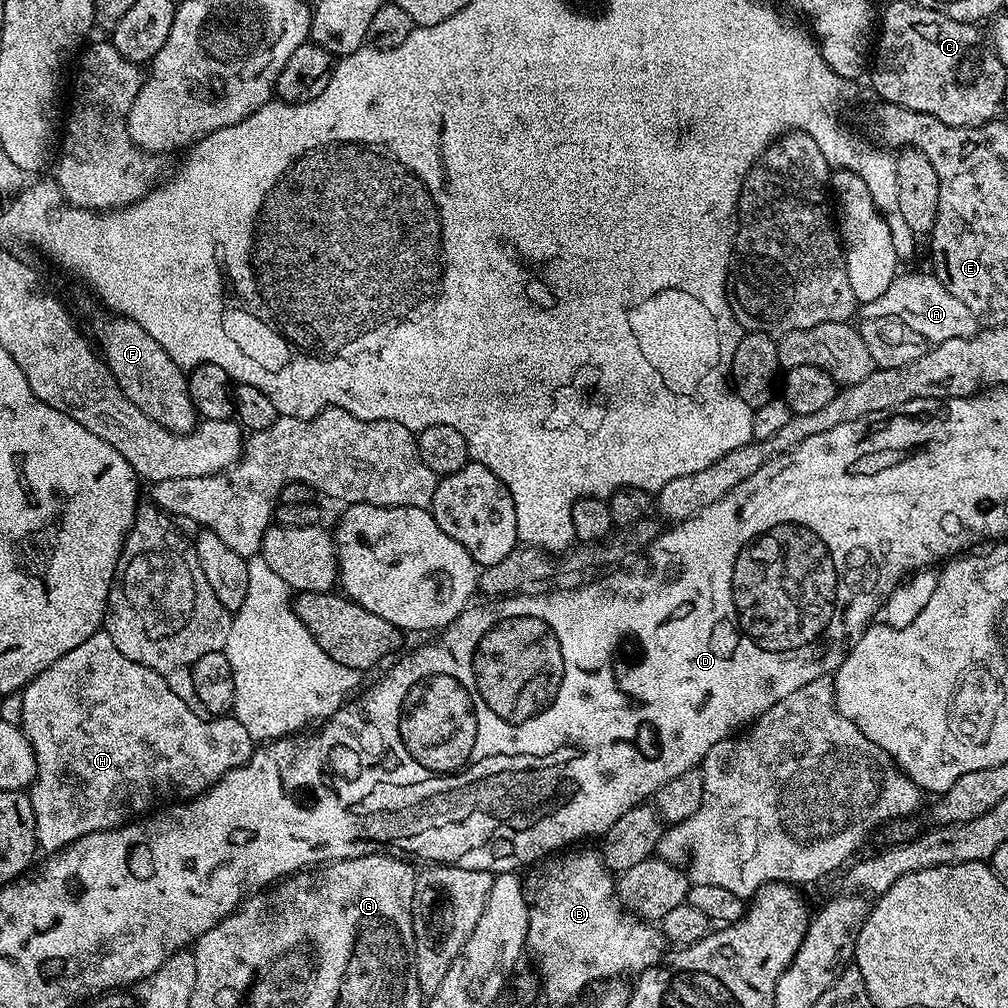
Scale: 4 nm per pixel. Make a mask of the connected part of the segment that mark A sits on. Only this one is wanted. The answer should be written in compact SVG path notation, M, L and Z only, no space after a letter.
M925 272L896 275L894 282L890 282L886 294L874 298L874 302L859 305L859 315L864 320L893 316L906 322L906 326L917 331L922 338L932 344L941 344L950 338L975 336L978 331L976 316L970 314L970 309L964 303L958 302L958 298L954 298L950 290L946 290L946 286L942 286L942 282L936 279L935 275Z

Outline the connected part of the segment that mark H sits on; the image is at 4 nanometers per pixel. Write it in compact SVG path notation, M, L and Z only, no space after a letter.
M101 630L86 638L86 642L74 646L67 654L62 654L58 662L46 666L42 674L38 674L19 693L21 698L22 718L19 727L24 729L24 737L30 742L36 759L36 776L30 785L30 795L34 806L34 822L36 823L36 842L45 853L51 854L65 848L67 844L73 844L78 838L86 834L94 834L102 830L119 828L120 825L129 823L133 818L143 817L151 813L161 802L171 801L173 798L191 798L200 796L206 789L217 784L231 768L242 766L254 751L254 741L246 726L238 722L235 715L217 716L205 718L194 714L170 686L154 670L126 658L114 646L114 638L110 638L107 631Z

